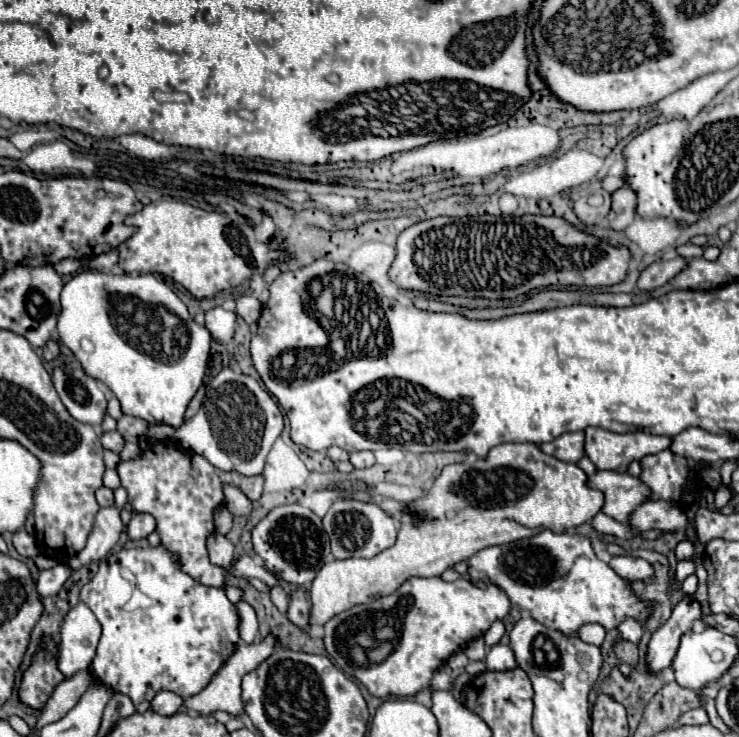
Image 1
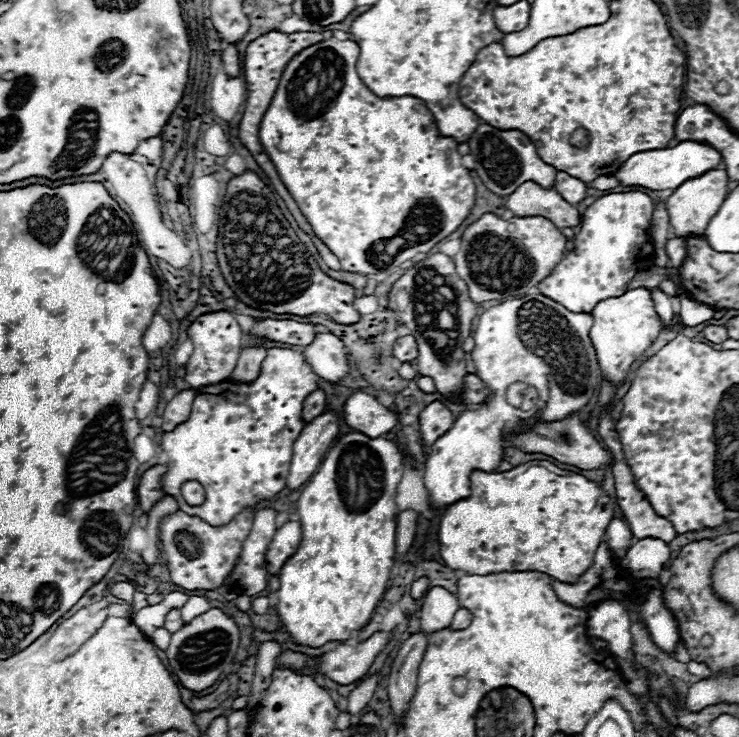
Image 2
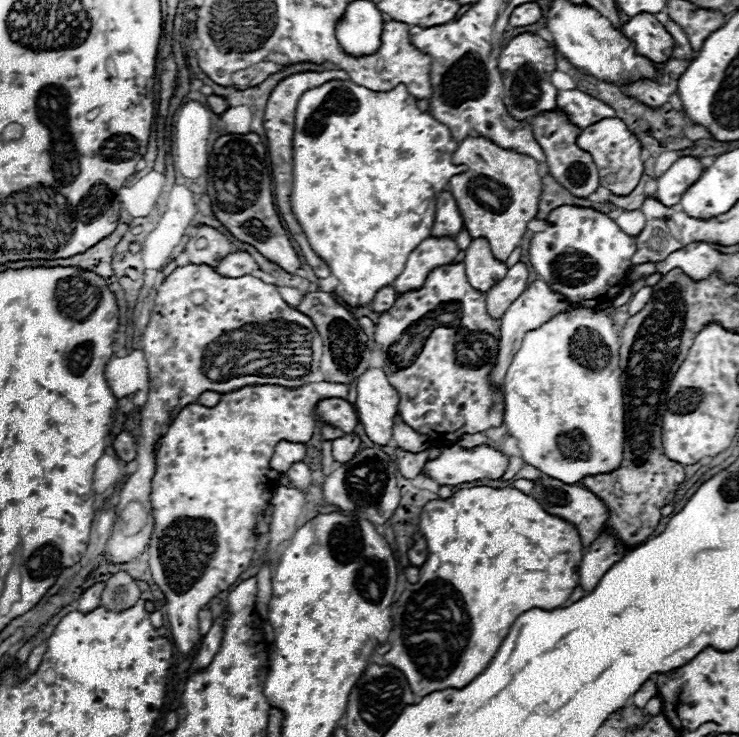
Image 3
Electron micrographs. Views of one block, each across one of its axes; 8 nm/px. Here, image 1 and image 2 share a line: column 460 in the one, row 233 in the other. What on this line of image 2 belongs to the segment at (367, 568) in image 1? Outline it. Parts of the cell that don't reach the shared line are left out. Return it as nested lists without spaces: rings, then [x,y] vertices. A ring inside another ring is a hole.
[[[492,212],[482,214],[462,234],[462,244],[454,256],[456,274],[466,282],[468,294],[476,304],[490,300],[510,300],[528,294],[540,284],[556,264],[560,264],[566,250],[566,238],[544,216],[514,216],[504,220]]]

